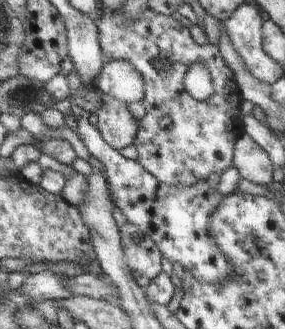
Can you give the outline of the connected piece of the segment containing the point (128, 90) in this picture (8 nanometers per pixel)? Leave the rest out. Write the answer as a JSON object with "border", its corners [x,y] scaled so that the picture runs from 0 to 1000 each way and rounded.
{"border":[[[393,182],[330,249],[351,283],[372,283],[435,316],[498,310],[509,289],[502,237],[442,185]]]}

